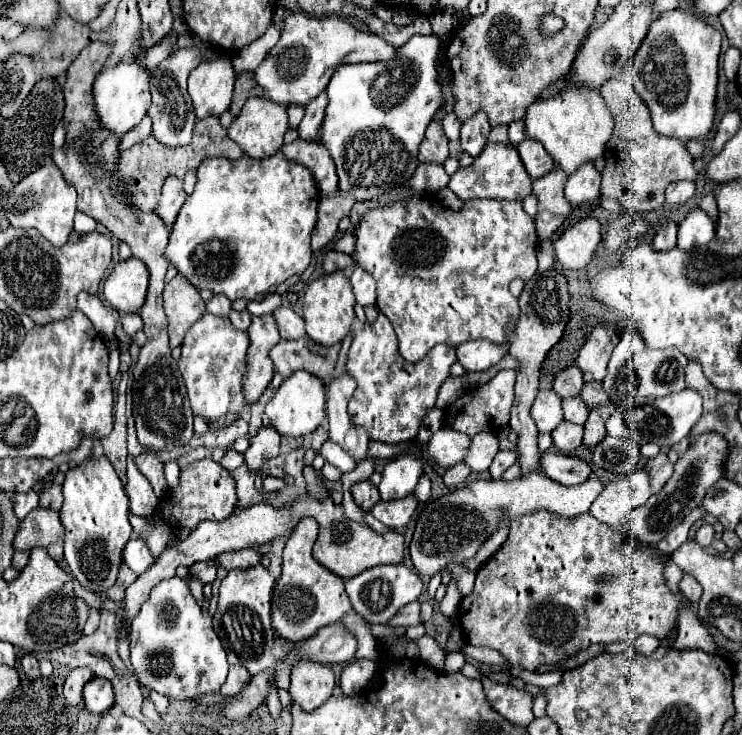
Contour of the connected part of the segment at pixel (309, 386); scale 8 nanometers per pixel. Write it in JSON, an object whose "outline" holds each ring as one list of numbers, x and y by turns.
{"outline":[[296,371,294,375,286,377,284,383,274,391,274,397,266,405,266,415,270,417,272,427,280,431,280,435,304,437,314,433,318,425,324,423,326,417,326,385,320,377,310,375,308,371]]}

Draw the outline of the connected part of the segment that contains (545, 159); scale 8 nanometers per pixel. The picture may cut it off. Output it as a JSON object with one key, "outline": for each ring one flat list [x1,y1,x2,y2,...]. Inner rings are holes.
{"outline":[[524,139,516,149,518,149,518,155,520,155,530,179,538,179,554,169,554,161,544,151,544,147,540,143,536,143,534,139]]}

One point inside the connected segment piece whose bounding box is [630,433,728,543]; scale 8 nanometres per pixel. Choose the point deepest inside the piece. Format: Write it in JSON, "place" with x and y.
{"place":[699,467]}

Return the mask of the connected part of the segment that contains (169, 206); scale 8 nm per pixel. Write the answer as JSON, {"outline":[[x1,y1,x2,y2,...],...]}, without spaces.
{"outline":[[168,177,164,187,162,187,162,197,158,201,158,207,156,207,156,215,164,221,164,225,170,229,176,221,176,215,182,207,182,203,186,201,186,193,182,189,182,179,178,177]]}

